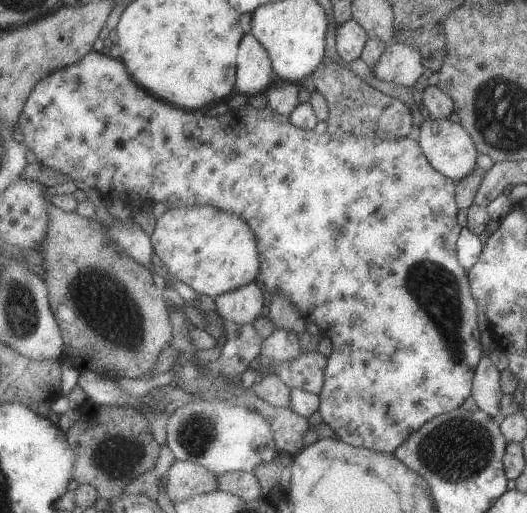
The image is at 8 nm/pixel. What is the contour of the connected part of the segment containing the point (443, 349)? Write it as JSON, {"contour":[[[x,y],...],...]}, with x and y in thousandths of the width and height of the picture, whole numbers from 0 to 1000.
{"contour":[[[175,99],[165,103],[146,125],[135,127],[133,131],[114,133],[108,140],[97,142],[87,148],[78,160],[72,160],[55,195],[49,199],[47,211],[42,214],[40,226],[36,228],[34,251],[38,255],[40,271],[55,287],[55,290],[70,304],[74,318],[87,324],[91,329],[112,333],[118,341],[125,341],[129,349],[140,355],[159,357],[175,368],[186,372],[192,384],[207,394],[224,390],[224,384],[231,392],[258,392],[269,396],[269,392],[311,392],[326,407],[340,404],[361,404],[370,400],[406,400],[406,404],[417,404],[421,411],[433,411],[433,415],[448,419],[457,425],[459,431],[474,431],[471,435],[472,444],[478,448],[480,462],[486,466],[488,491],[491,493],[491,530],[488,532],[486,546],[491,554],[501,556],[501,563],[516,579],[522,573],[543,577],[567,606],[569,614],[581,624],[594,628],[600,635],[609,641],[609,655],[622,657],[628,665],[628,688],[620,696],[620,710],[617,712],[613,729],[615,743],[609,760],[603,766],[605,791],[602,803],[609,809],[609,821],[622,827],[630,840],[636,844],[634,852],[645,860],[658,864],[666,869],[679,869],[700,875],[702,879],[721,883],[746,883],[746,875],[753,873],[776,850],[776,844],[787,842],[801,827],[806,827],[818,813],[829,811],[831,807],[858,801],[877,788],[877,784],[894,770],[894,743],[899,731],[901,715],[907,712],[911,694],[915,692],[911,680],[911,649],[903,635],[903,618],[907,618],[907,600],[899,581],[894,577],[890,565],[890,548],[886,546],[886,526],[882,526],[871,513],[863,491],[863,470],[875,444],[865,433],[865,413],[871,407],[863,390],[863,355],[854,347],[841,343],[833,333],[827,333],[818,318],[808,310],[808,304],[801,298],[793,277],[786,271],[774,271],[774,267],[727,273],[713,265],[681,265],[657,261],[643,269],[630,269],[620,257],[611,261],[600,261],[596,253],[569,251],[548,236],[546,226],[531,224],[518,212],[512,212],[507,205],[495,214],[478,209],[474,203],[455,207],[454,211],[435,212],[435,216],[414,228],[395,228],[387,224],[383,216],[353,216],[347,209],[324,203],[315,195],[307,195],[294,187],[288,179],[283,179],[277,172],[269,170],[256,154],[252,144],[245,140],[241,127],[231,119],[230,111],[216,111],[216,107],[197,103],[186,103],[186,99]]]}

